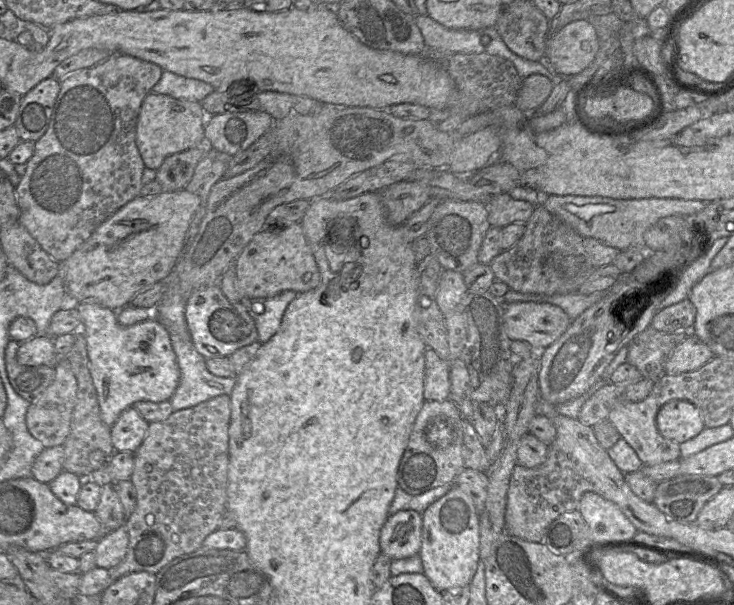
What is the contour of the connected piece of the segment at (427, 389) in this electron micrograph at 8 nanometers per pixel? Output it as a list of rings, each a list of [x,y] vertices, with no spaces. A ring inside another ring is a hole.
[[[430,348],[425,351],[424,399],[445,401],[451,393],[449,363]]]

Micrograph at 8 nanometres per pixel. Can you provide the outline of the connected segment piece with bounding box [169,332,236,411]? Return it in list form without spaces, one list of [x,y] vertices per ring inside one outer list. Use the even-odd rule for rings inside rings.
[[[169,333],[180,369],[179,384],[170,398],[174,411],[190,408],[220,395],[230,395],[235,377],[219,377],[209,372],[206,358],[195,348],[191,336]]]

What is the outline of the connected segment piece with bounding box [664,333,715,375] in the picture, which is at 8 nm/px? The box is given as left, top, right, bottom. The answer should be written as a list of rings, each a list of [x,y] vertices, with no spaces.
[[[689,333],[670,354],[664,373],[677,375],[696,370],[711,361],[714,356],[706,344]]]

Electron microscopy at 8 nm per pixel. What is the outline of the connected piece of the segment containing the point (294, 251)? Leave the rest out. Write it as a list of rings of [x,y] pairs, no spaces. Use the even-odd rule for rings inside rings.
[[[300,222],[273,231],[264,227],[244,247],[234,264],[238,285],[251,300],[263,300],[285,290],[303,293],[320,282],[318,266]]]

